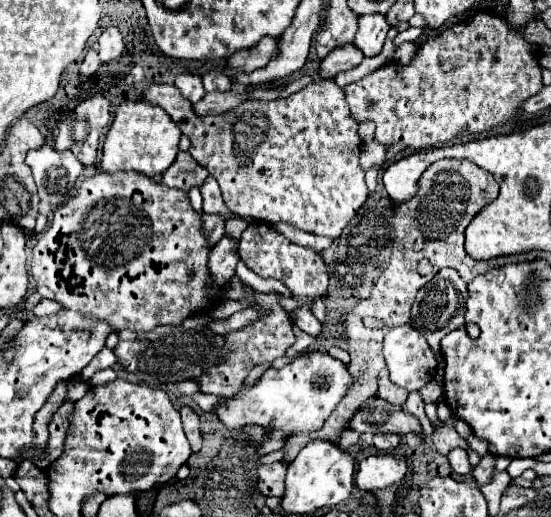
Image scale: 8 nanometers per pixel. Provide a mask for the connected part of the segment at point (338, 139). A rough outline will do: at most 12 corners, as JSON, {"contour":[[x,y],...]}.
{"contour":[[345,90],[175,124],[227,208],[339,238],[369,196]]}

